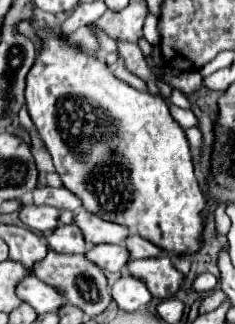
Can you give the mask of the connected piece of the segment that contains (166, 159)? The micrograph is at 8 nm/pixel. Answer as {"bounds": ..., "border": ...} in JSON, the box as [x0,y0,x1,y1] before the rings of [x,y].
{"bounds":[26,28,206,254],"border":[[[44,28],[44,30],[38,30],[38,36],[40,36],[40,50],[36,54],[32,70],[26,76],[26,104],[28,104],[30,118],[32,118],[38,134],[40,134],[40,138],[44,140],[50,156],[52,156],[54,168],[60,174],[64,186],[82,200],[82,204],[84,204],[84,208],[88,212],[100,214],[100,218],[108,218],[110,222],[120,222],[122,226],[130,226],[132,232],[136,232],[138,236],[150,240],[152,244],[160,246],[164,252],[174,252],[174,254],[190,252],[190,254],[194,254],[198,250],[198,246],[200,246],[200,234],[202,234],[202,228],[204,228],[204,220],[202,220],[200,212],[202,212],[206,200],[204,200],[204,194],[202,194],[202,190],[198,186],[198,180],[194,176],[190,144],[188,144],[186,134],[180,128],[180,124],[172,118],[172,114],[168,110],[168,104],[160,96],[154,96],[154,94],[148,94],[148,92],[140,92],[140,90],[132,88],[132,86],[128,86],[126,82],[122,82],[120,78],[116,78],[106,62],[102,62],[96,56],[90,56],[90,54],[82,52],[60,30]]]}

